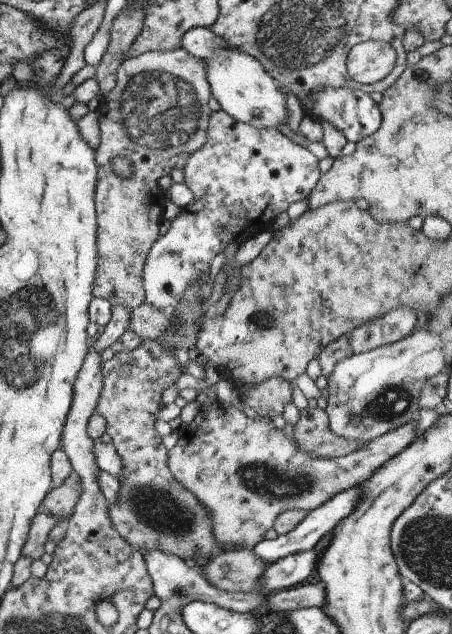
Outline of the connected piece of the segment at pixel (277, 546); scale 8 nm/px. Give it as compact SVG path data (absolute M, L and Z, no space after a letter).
M357 487L346 489L335 494L331 499L323 502L318 508L311 510L308 514L285 535L278 535L275 540L262 539L252 550L256 558L262 559L263 562L271 564L277 560L287 557L288 555L300 552L309 551L321 540L322 535L327 532L332 532L333 528L343 521L352 511L356 508L356 505L360 502L360 491Z

